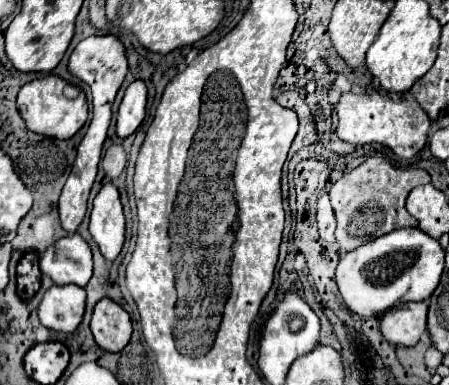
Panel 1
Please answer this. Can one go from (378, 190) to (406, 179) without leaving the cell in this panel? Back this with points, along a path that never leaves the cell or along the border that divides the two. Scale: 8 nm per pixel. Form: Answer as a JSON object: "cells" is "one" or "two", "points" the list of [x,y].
{"cells":"one","points":[[392,189]]}

